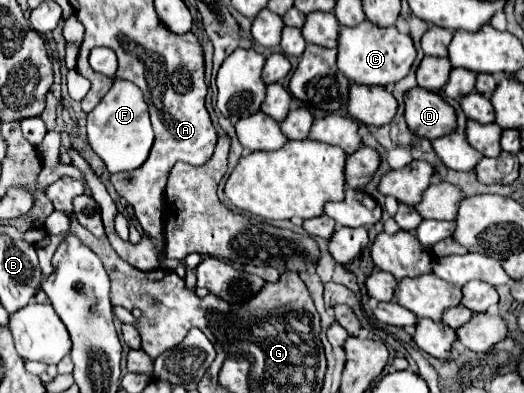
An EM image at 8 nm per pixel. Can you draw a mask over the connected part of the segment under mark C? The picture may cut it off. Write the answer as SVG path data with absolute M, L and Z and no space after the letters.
M364 21L356 27L342 27L338 37L338 69L348 77L350 83L362 85L390 85L408 75L416 59L416 49L410 35L402 35L396 27L376 27Z

